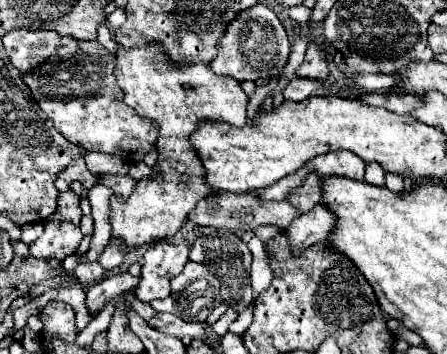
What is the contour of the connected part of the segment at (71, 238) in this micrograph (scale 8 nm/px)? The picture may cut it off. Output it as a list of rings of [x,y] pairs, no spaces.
[[[65,191],[59,195],[57,209],[43,223],[43,235],[29,245],[29,253],[38,259],[55,258],[62,262],[73,254],[77,247],[77,237],[83,237],[79,229],[81,221],[79,195]]]

